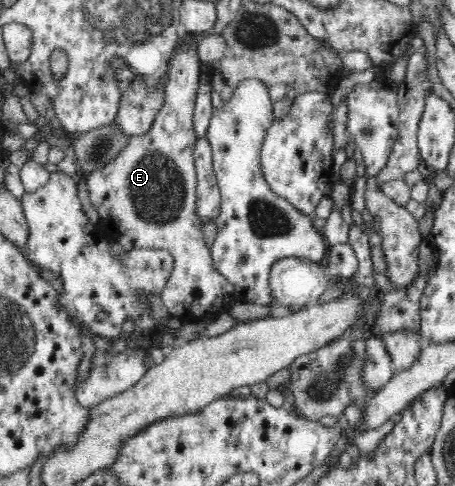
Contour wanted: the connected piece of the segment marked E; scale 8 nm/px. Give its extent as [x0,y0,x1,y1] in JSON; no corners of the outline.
[86,35,235,325]

